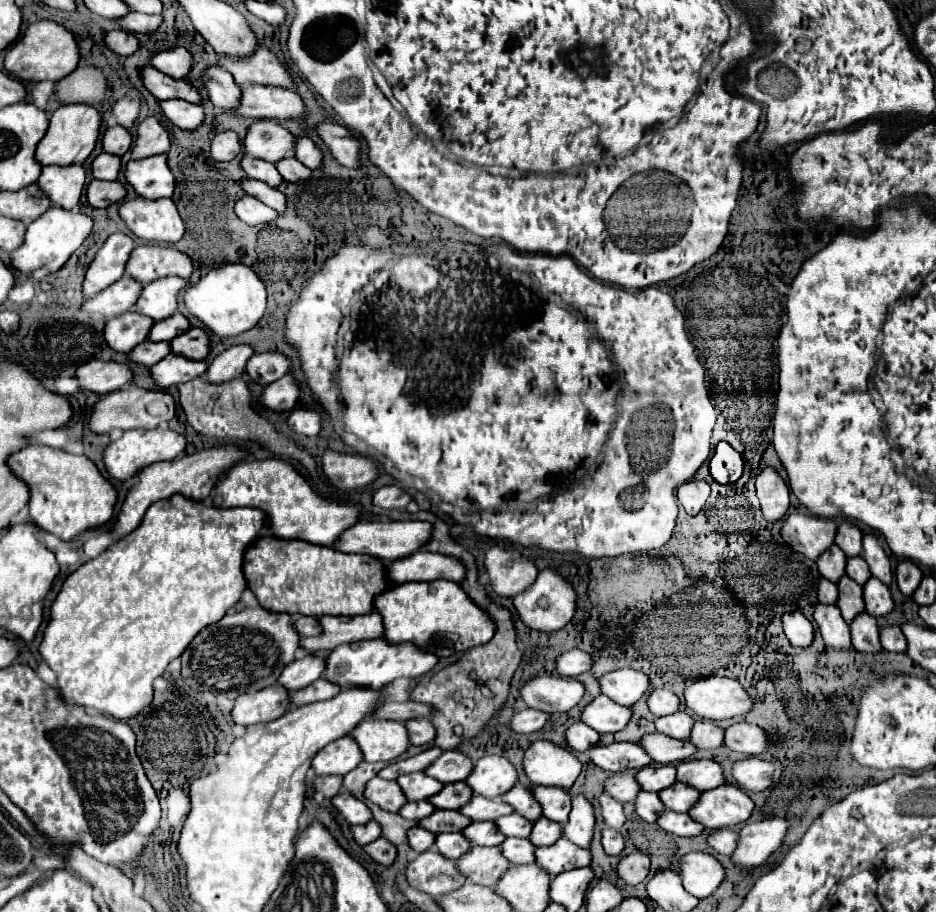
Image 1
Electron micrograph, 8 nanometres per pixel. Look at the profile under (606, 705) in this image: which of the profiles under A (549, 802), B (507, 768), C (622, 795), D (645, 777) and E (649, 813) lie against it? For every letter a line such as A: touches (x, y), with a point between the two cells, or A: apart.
A: apart
B: apart
C: apart
D: apart
E: apart

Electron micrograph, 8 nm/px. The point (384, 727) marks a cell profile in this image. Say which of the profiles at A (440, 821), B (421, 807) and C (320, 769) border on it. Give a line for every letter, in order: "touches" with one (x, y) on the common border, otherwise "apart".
A: apart
B: apart
C: touches (357, 746)

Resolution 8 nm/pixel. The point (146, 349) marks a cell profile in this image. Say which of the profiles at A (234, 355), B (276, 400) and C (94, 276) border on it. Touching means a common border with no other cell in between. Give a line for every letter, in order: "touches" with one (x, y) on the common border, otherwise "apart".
A: apart
B: apart
C: apart

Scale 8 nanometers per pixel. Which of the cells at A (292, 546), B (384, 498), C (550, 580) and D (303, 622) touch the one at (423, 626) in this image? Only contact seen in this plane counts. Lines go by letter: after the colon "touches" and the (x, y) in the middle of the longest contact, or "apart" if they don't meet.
A: touches (376, 596)
B: apart
C: apart
D: apart

